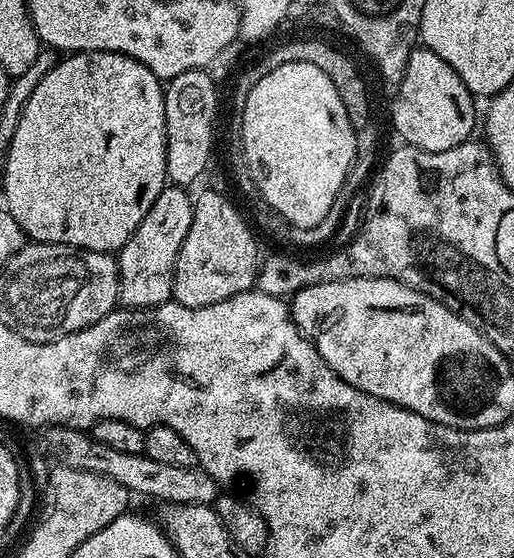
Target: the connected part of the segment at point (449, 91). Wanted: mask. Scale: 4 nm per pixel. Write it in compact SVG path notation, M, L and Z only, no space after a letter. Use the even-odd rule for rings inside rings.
M416 48L408 56L408 68L402 77L402 83L389 103L390 118L394 121L395 132L403 138L401 141L405 145L428 152L444 152L448 148L456 148L456 144L471 141L473 134L470 133L474 130L474 102L475 95L470 93L464 80L460 80L460 76L456 76L456 72L452 72L452 68L448 68L448 64L444 64L444 60L436 56L436 52Z

